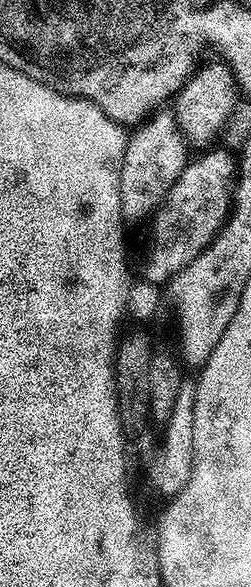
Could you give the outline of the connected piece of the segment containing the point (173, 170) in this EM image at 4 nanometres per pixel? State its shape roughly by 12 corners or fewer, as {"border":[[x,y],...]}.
{"border":[[170,110],[129,133],[123,221],[153,217],[186,168]]}

